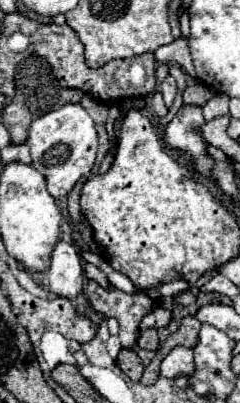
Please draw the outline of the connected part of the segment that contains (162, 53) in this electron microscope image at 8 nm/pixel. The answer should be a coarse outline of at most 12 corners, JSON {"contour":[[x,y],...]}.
{"contour":[[181,37],[155,51],[157,63],[177,63],[197,79],[189,45]]}

